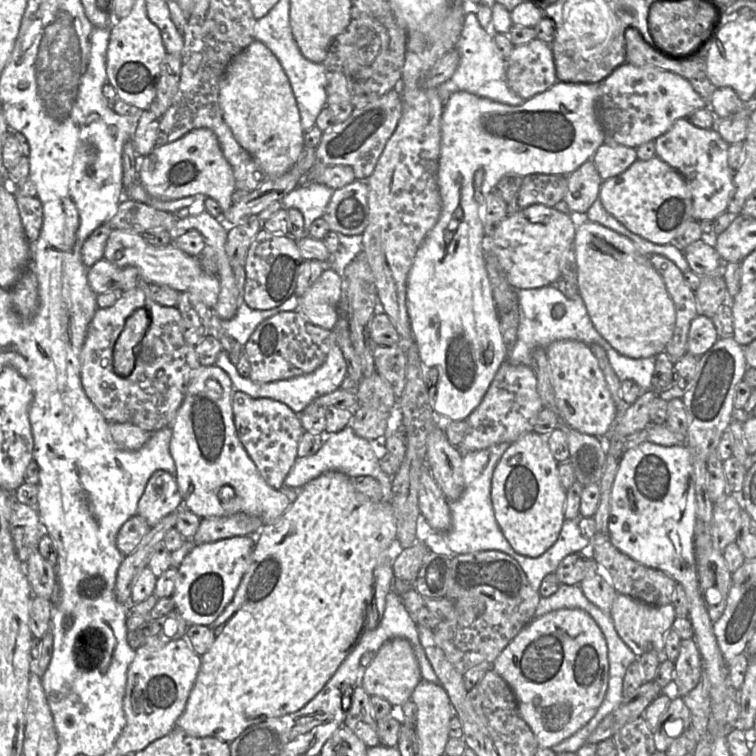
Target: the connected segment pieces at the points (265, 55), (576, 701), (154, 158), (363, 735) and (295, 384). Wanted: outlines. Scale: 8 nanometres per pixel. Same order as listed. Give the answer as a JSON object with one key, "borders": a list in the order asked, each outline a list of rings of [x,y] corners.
{"borders":[[[[255,39],[231,60],[220,81],[219,105],[237,142],[256,159],[268,177],[280,176],[296,163],[304,148],[305,132],[289,80],[265,44]]],[[[560,609],[547,613],[539,618],[533,618],[518,635],[507,645],[492,664],[492,669],[501,676],[512,688],[518,703],[518,709],[523,720],[532,730],[539,747],[551,748],[569,738],[585,726],[597,713],[602,704],[609,681],[608,648],[605,637],[594,619],[581,609]]],[[[207,128],[194,129],[174,142],[155,146],[149,154],[138,159],[138,181],[150,196],[163,201],[195,195],[212,198],[219,204],[222,215],[231,207],[232,195],[236,190],[232,167],[224,157],[216,135]]],[[[361,685],[353,690],[351,704],[345,714],[344,725],[348,727],[367,747],[378,744],[376,719],[373,717],[369,695]]],[[[335,343],[327,354],[324,363],[311,373],[303,374],[293,378],[273,381],[265,384],[254,383],[250,378],[244,378],[239,373],[229,370],[227,373],[235,391],[241,391],[252,398],[270,398],[287,405],[297,415],[310,405],[316,398],[340,389],[342,381],[348,375],[347,364],[341,348]]]]}

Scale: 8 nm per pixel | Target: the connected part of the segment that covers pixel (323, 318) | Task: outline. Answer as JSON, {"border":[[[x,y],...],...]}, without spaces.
{"border":[[[332,268],[323,270],[319,278],[299,299],[298,310],[311,324],[334,330],[340,318],[343,278]]]}

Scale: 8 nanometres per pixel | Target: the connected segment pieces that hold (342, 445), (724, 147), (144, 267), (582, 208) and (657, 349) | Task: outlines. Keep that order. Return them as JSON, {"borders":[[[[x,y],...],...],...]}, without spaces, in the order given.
{"borders":[[[[350,425],[343,430],[326,435],[321,448],[312,456],[297,458],[284,481],[283,489],[301,488],[310,480],[330,471],[338,471],[349,477],[372,476],[381,485],[382,502],[391,502],[392,477],[382,471],[379,465],[378,451],[382,449],[380,443],[374,443],[358,436]]],[[[686,118],[677,119],[671,128],[655,139],[656,156],[676,170],[686,181],[692,196],[692,219],[713,221],[727,211],[733,193],[733,172],[728,165],[728,146],[716,128],[702,129],[694,126]]],[[[115,229],[110,233],[103,258],[118,268],[134,266],[138,269],[140,279],[145,284],[166,285],[177,292],[191,292],[211,310],[218,300],[220,282],[217,275],[206,272],[197,257],[189,256],[173,243],[153,247],[147,244],[140,234]]],[[[591,159],[567,176],[567,190],[563,201],[571,215],[585,217],[588,209],[599,198],[602,182]]],[[[581,219],[578,222],[575,238],[574,238],[574,247],[576,255],[576,262],[578,267],[578,277],[577,285],[578,291],[581,295],[581,298],[586,306],[588,315],[597,330],[597,332],[621,355],[632,358],[632,359],[641,359],[648,358],[652,356],[657,356],[661,352],[666,351],[667,344],[671,340],[675,322],[676,322],[676,312],[672,299],[670,298],[666,286],[663,282],[662,277],[657,272],[657,270],[652,266],[649,256],[643,254],[631,240],[627,237],[605,227],[598,223],[589,221],[587,219]]]]}

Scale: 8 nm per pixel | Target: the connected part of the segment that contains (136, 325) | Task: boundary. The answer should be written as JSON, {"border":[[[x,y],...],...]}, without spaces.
{"border":[[[143,308],[135,310],[127,319],[113,349],[113,368],[117,375],[126,377],[135,367],[140,343],[150,320]]]}

